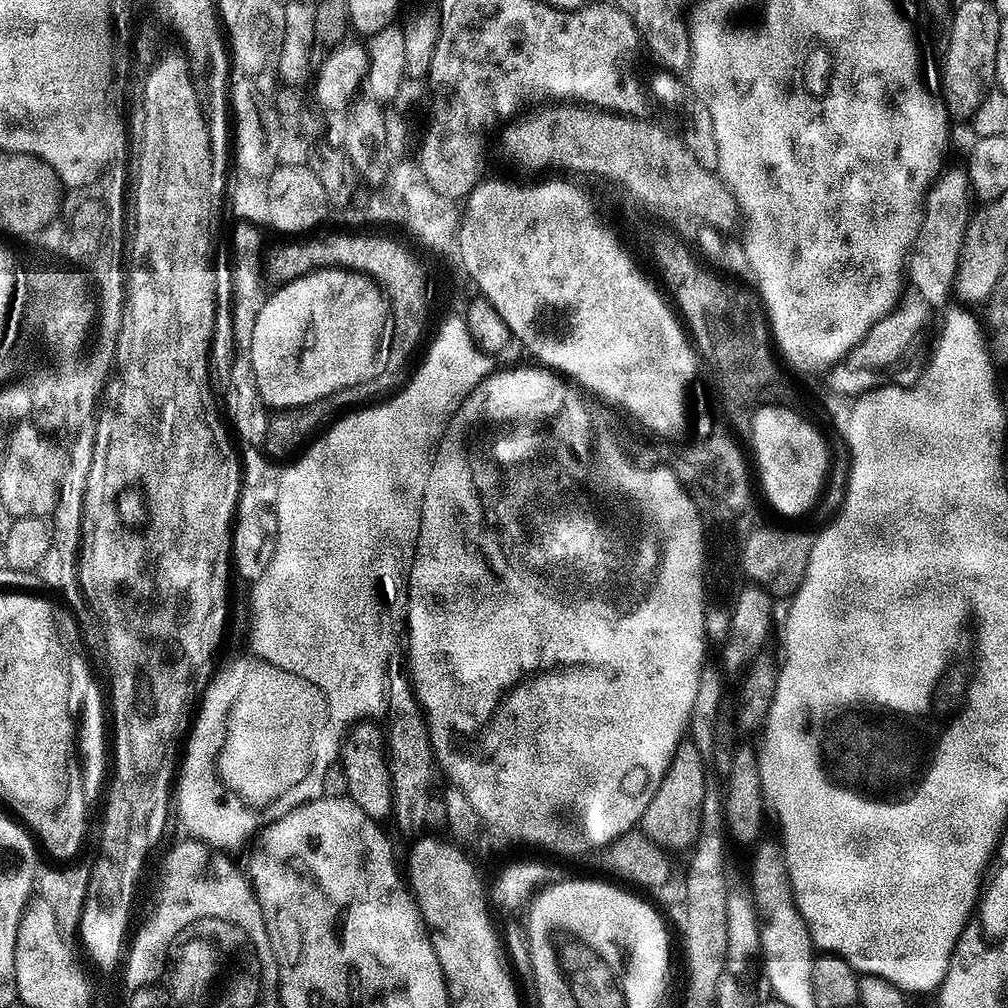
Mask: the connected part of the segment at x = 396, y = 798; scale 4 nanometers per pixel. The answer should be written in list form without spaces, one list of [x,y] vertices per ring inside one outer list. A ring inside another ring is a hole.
[[[400,666],[397,672],[395,669],[388,673],[388,691],[386,693],[387,720],[386,751],[388,753],[388,769],[392,779],[392,816],[402,831],[420,834],[426,828],[426,802],[434,794],[434,788],[432,788],[432,766],[434,770],[432,755],[434,755],[434,749],[432,739],[428,733],[428,720],[424,716],[424,709],[421,707],[419,700],[416,699],[416,690],[412,685],[407,667]]]

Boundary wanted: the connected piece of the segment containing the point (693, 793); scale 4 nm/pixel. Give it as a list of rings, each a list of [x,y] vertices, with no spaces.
[[[689,738],[681,740],[680,745],[674,750],[674,758],[658,786],[658,790],[650,798],[642,817],[642,831],[645,832],[656,844],[665,850],[672,848],[691,849],[698,838],[699,823],[702,822],[702,802],[706,791],[706,768],[698,749]]]

